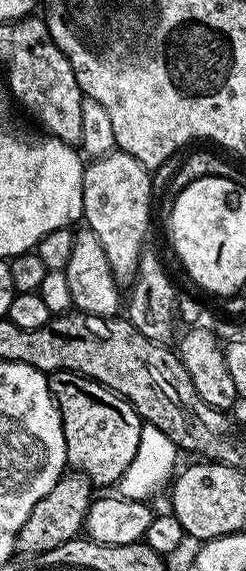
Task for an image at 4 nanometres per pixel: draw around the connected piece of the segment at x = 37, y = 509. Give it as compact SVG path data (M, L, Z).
M65 472L54 487L50 487L47 495L42 495L38 503L34 503L34 511L30 511L26 523L22 523L22 531L16 536L16 553L31 555L54 551L62 543L70 543L81 536L84 520L88 517L88 508L94 500L94 486L82 473Z

